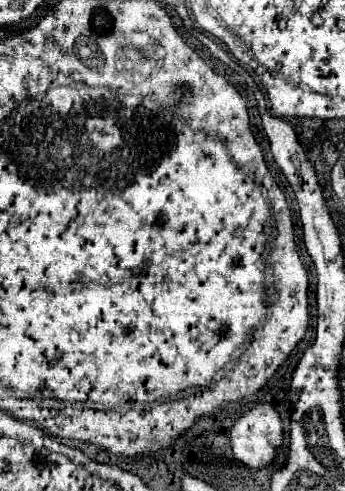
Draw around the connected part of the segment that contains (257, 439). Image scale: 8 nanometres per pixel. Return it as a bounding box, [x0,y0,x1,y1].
[230,404,284,470]

